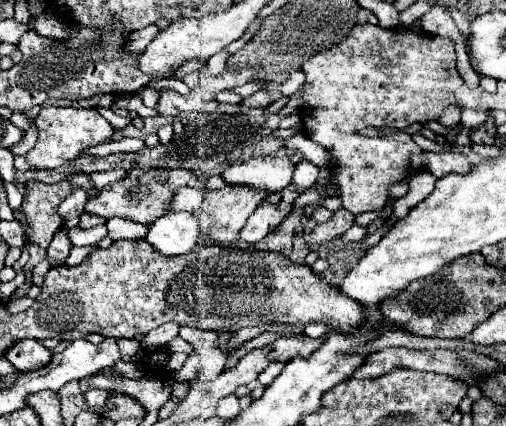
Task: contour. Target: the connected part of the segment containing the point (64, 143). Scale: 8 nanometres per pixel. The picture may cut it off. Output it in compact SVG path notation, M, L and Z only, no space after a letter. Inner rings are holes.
M42 108L34 124L38 128L38 142L34 150L26 156L26 160L34 168L58 168L74 160L86 148L110 142L114 132L112 126L92 108Z

